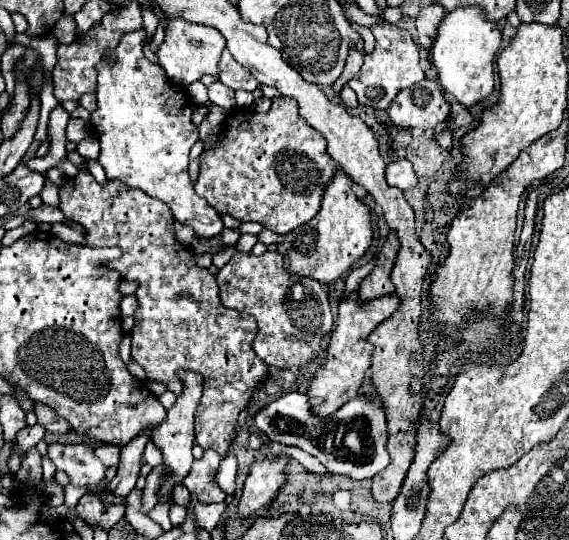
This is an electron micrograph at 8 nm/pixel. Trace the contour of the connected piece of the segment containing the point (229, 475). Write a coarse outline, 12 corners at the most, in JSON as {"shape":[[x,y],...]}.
{"shape":[[222,457],[216,481],[224,493],[234,493],[236,457]]}

